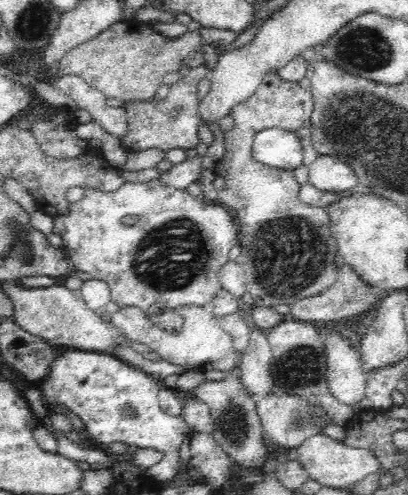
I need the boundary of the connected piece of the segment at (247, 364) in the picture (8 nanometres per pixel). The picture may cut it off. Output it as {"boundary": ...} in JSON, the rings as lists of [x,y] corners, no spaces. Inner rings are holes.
{"boundary":[[[252,330],[250,332],[250,344],[246,352],[240,354],[240,370],[242,370],[242,384],[244,388],[254,394],[256,398],[266,396],[274,392],[274,382],[270,376],[270,364],[272,364],[272,348],[268,342],[268,332]]]}

